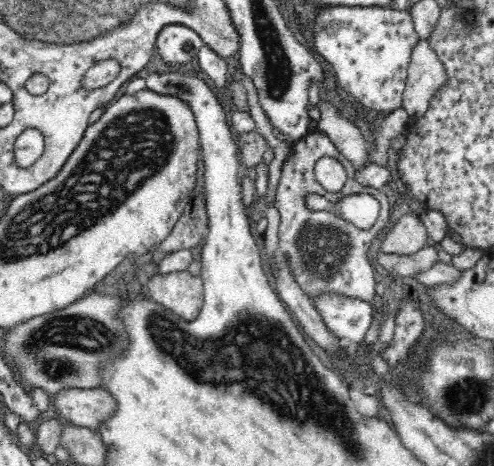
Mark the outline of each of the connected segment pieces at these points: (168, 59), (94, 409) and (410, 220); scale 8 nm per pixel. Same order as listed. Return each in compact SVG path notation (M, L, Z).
M168 24L158 32L155 44L165 63L183 66L194 64L197 52L205 42L195 30L184 24Z
M102 387L75 388L53 395L53 405L60 417L79 427L98 432L99 426L115 415L118 401Z
M408 211L389 228L386 236L379 242L382 253L408 256L427 246L428 230L418 214Z

